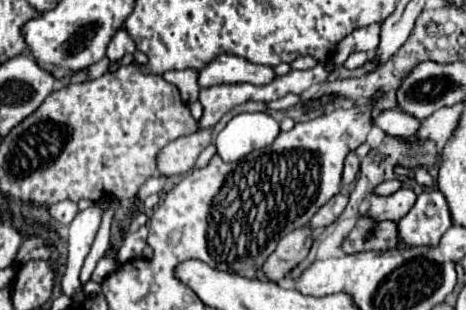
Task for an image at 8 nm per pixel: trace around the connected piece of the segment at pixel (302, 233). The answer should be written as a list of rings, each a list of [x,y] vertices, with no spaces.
[[[302,228],[290,232],[282,242],[278,242],[278,248],[268,256],[268,260],[262,266],[262,272],[266,280],[280,282],[286,274],[290,274],[310,252],[312,246],[312,230]]]

